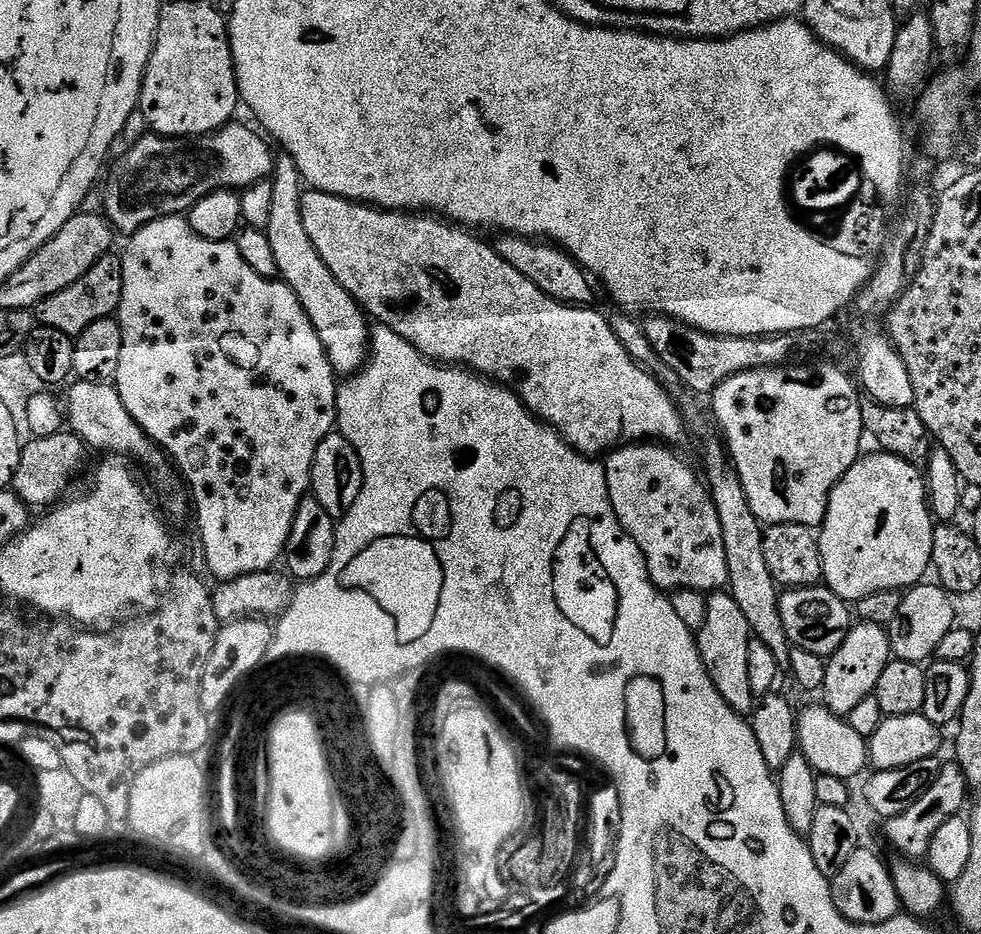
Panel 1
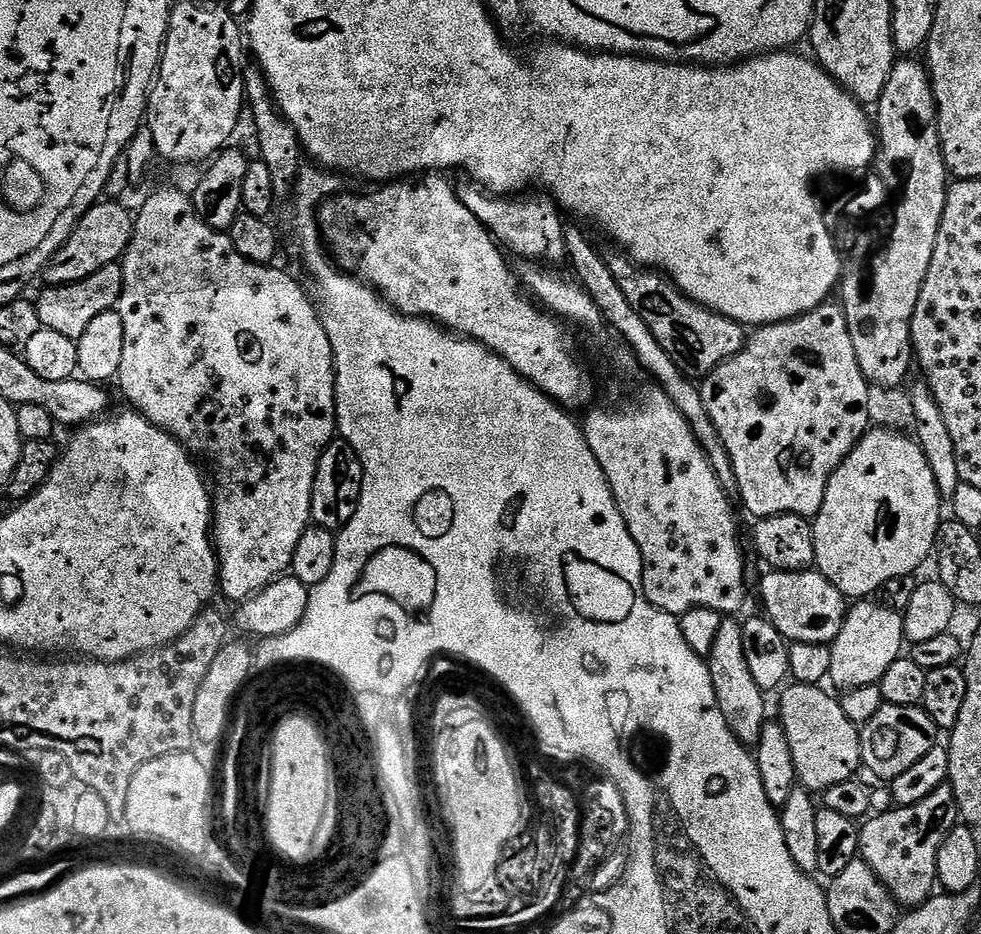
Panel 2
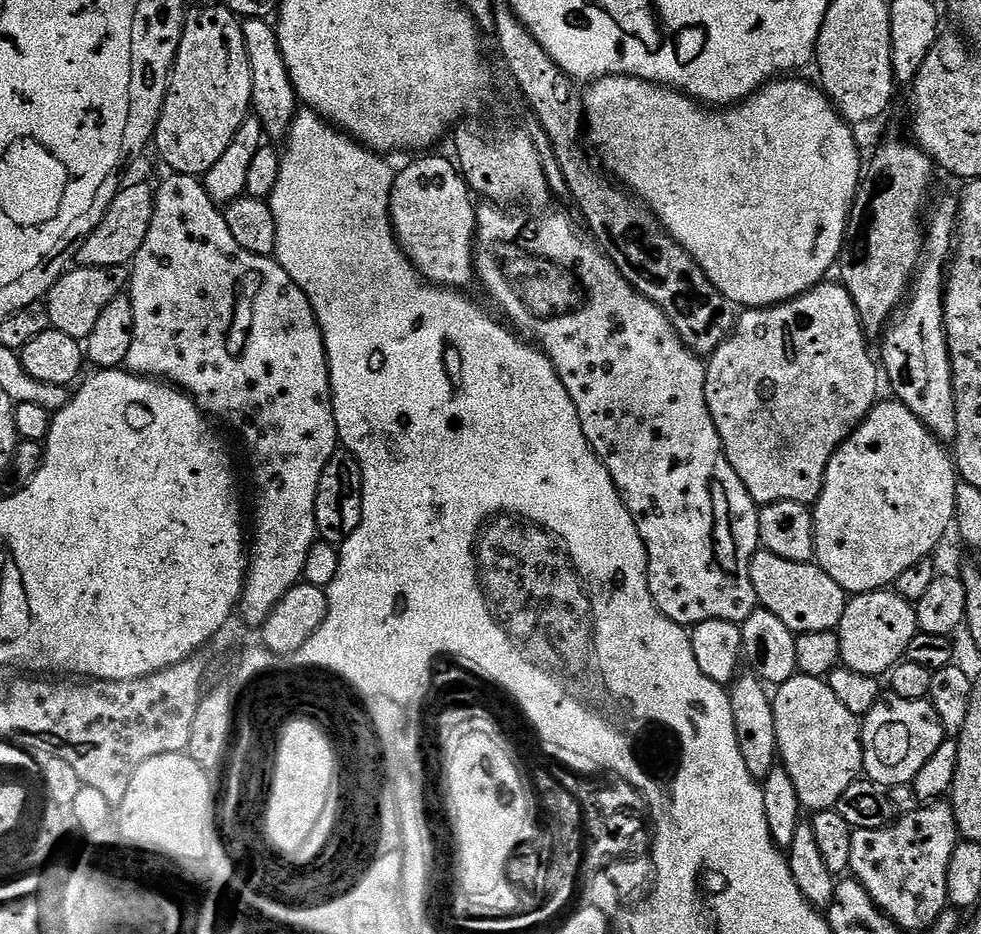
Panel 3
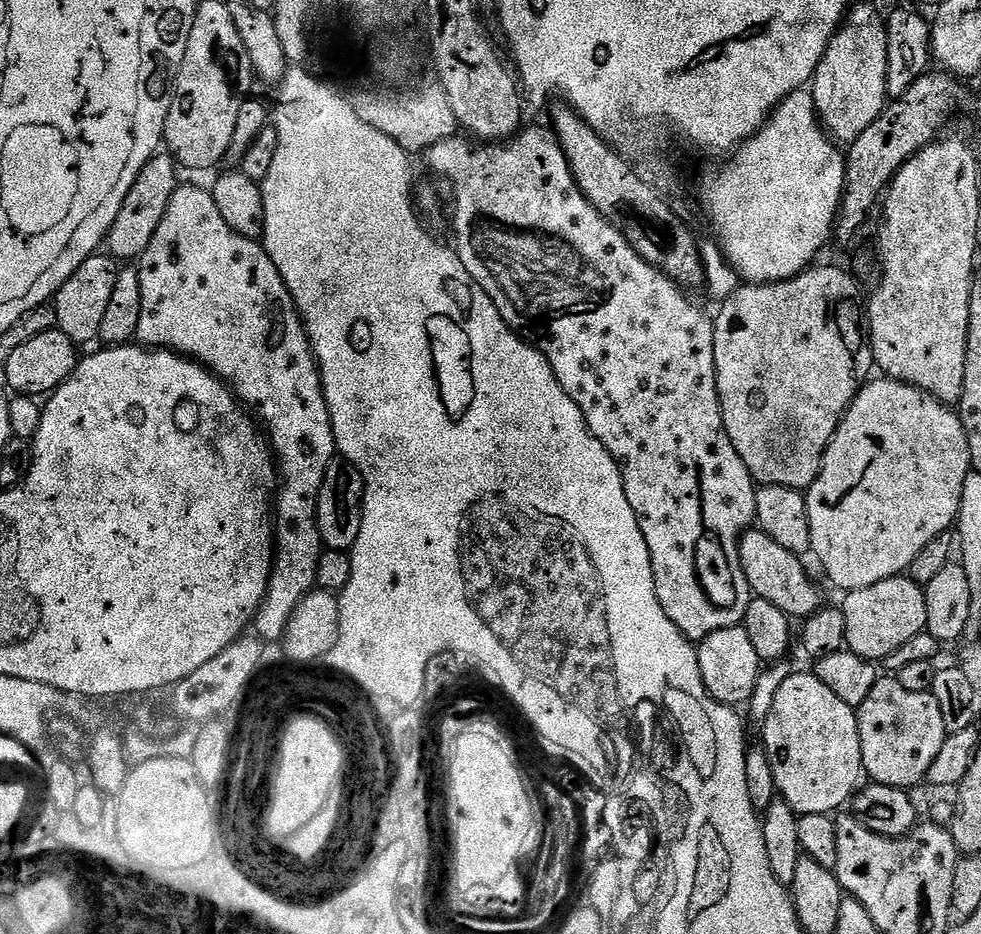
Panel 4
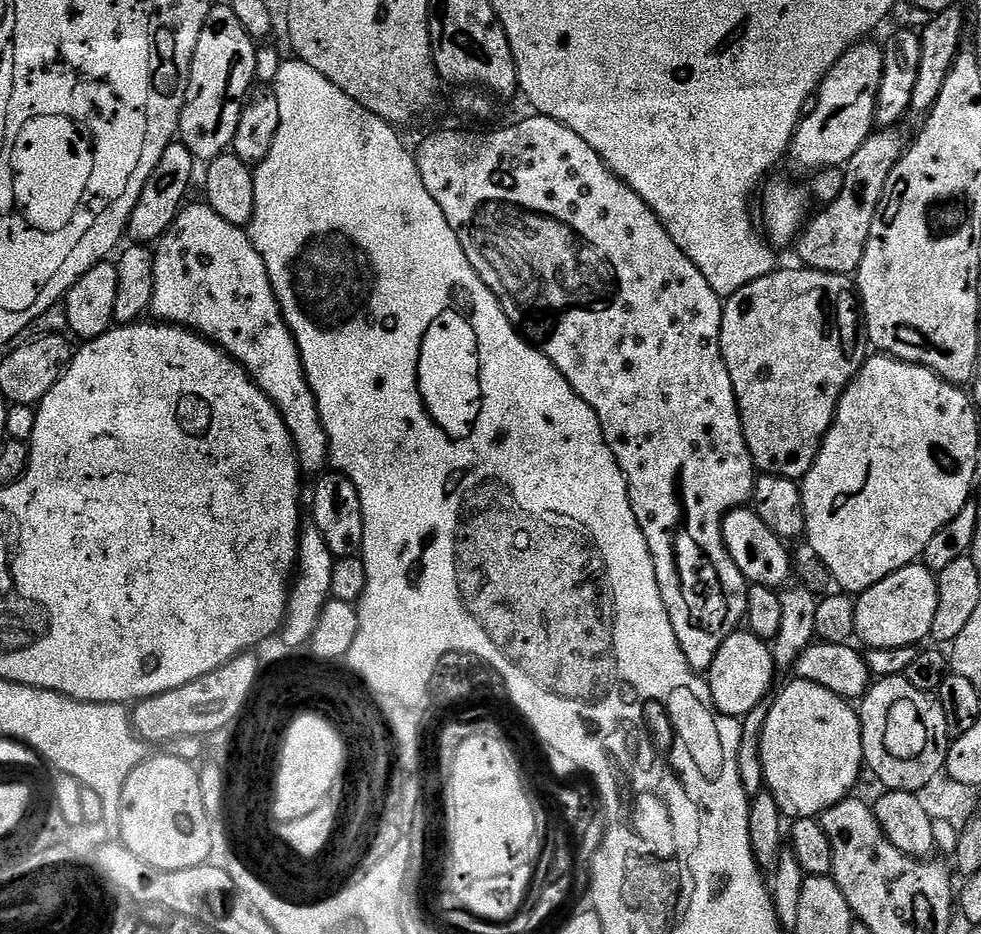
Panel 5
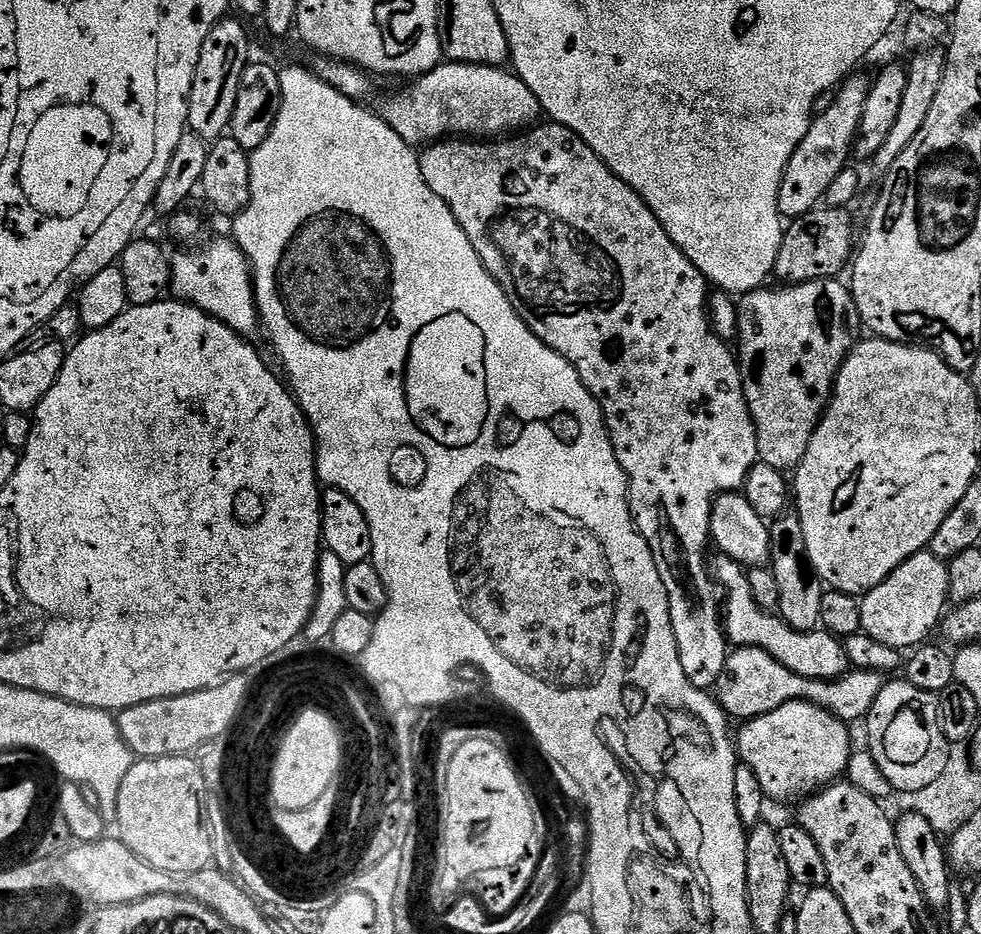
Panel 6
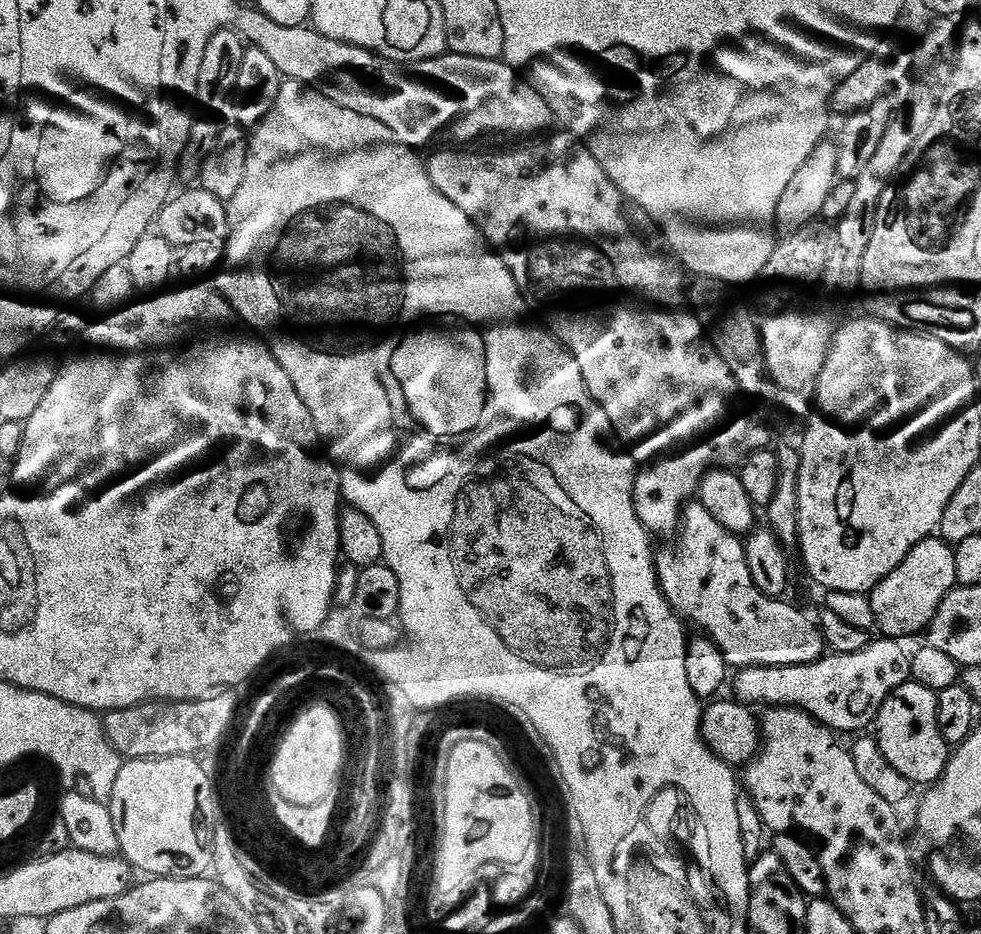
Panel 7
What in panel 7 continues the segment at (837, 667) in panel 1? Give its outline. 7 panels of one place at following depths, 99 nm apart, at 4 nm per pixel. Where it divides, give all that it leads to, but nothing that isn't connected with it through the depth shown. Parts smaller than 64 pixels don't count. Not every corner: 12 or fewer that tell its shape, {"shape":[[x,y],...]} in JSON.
{"shape":[[923,540],[877,588],[881,637],[927,629],[957,587],[955,547]]}

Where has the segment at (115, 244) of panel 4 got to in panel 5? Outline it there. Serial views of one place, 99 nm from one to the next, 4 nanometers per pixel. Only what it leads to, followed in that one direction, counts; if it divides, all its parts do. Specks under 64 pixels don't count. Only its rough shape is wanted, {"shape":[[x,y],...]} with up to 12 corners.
{"shape":[[166,146],[128,219],[127,235],[148,246],[186,203],[198,161]]}

